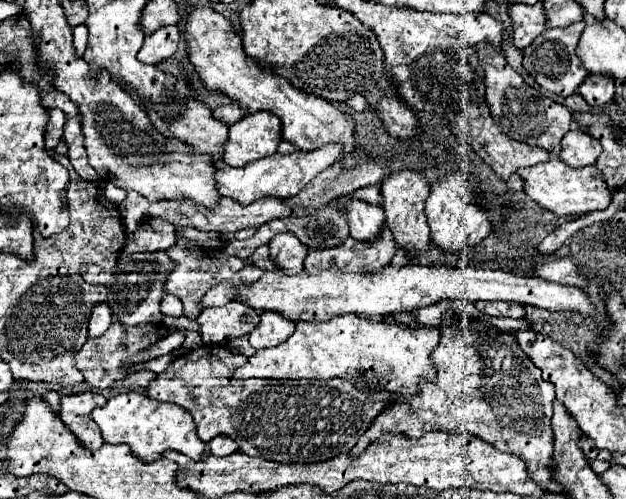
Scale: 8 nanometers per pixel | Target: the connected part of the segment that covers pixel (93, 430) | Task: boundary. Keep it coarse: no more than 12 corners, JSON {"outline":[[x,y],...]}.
{"outline":[[97,392],[61,396],[61,420],[89,448],[103,444],[89,414]]}

